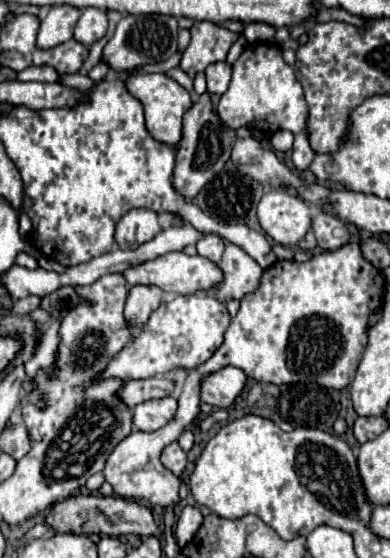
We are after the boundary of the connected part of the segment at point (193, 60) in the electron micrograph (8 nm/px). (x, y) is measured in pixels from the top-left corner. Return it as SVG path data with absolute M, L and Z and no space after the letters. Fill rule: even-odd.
M208 20L194 22L190 28L192 40L184 50L180 68L190 76L196 78L198 72L204 72L210 64L224 62L230 46L236 42L238 34L230 32L220 24L210 24Z

